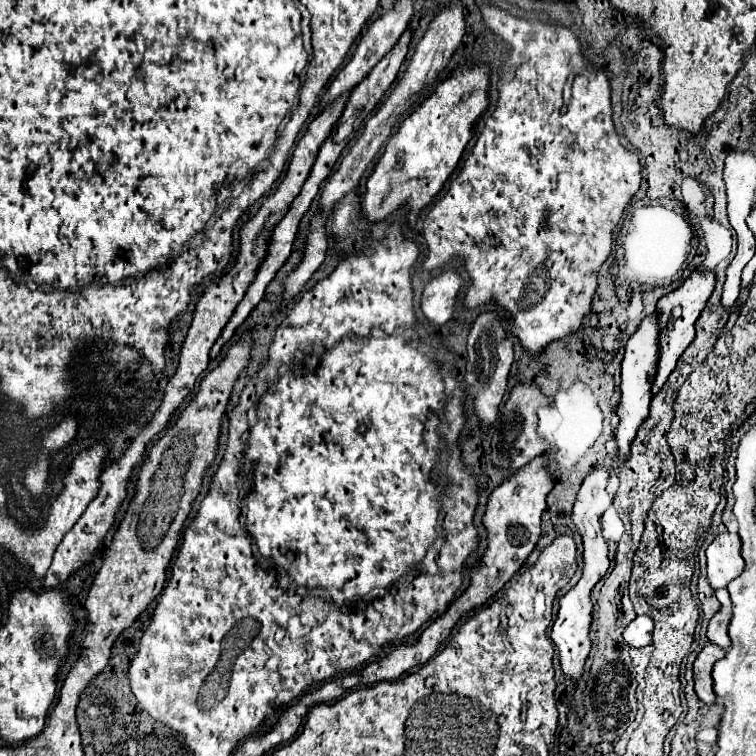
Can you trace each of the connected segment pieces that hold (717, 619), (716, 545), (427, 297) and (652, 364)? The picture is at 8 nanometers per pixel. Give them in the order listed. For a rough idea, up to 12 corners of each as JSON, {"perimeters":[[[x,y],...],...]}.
{"perimeters":[[[719,611],[707,629],[709,641],[729,649],[731,613]],[[721,533],[705,551],[713,589],[745,567],[737,533]],[[447,269],[425,285],[421,311],[435,327],[453,317],[465,281]],[[657,313],[631,335],[621,363],[617,457],[649,415]]]}

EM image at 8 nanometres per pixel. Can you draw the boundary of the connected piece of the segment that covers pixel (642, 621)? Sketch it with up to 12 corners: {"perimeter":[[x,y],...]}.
{"perimeter":[[637,615],[623,631],[631,647],[651,645],[653,619]]}

